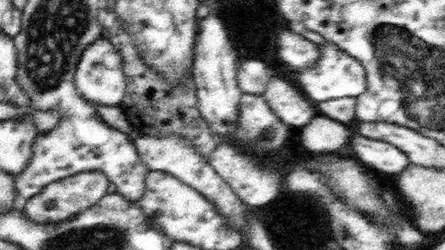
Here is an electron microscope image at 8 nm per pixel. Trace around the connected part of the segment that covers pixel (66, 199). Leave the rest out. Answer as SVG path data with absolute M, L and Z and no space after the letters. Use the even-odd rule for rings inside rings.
M82 172L46 185L34 197L21 201L20 206L28 218L42 224L55 224L96 205L106 195L110 182L102 172Z

